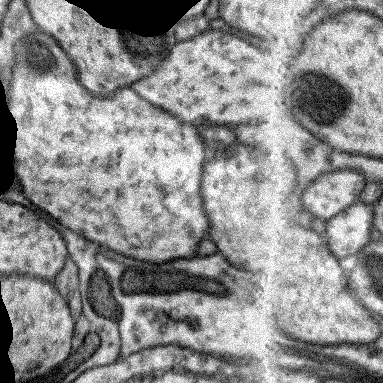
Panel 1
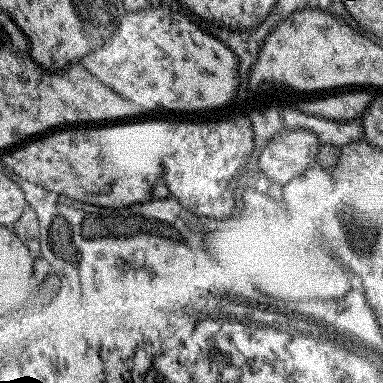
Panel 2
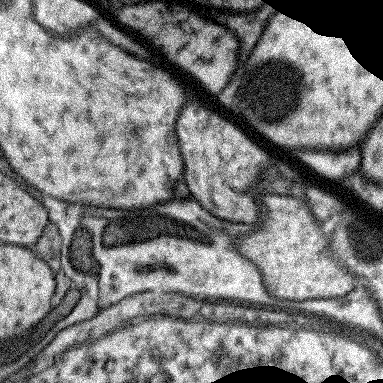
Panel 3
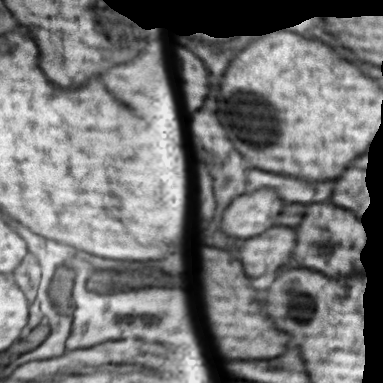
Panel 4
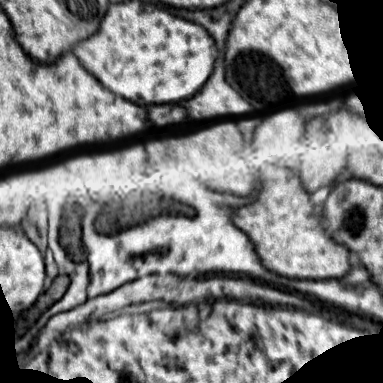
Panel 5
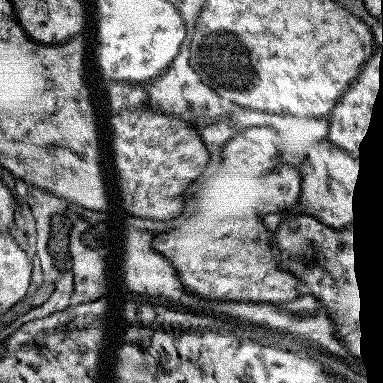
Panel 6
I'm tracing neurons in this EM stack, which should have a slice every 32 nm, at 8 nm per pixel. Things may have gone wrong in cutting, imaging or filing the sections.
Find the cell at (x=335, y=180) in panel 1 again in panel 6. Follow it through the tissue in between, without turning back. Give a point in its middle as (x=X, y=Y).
(x=251, y=153)

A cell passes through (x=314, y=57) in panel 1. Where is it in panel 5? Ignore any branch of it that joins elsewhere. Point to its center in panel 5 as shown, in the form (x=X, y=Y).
(x=304, y=68)

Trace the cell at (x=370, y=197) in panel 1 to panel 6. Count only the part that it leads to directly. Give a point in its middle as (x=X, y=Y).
(x=293, y=154)

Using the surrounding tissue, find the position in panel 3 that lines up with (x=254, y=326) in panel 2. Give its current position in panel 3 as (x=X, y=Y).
(x=261, y=327)

